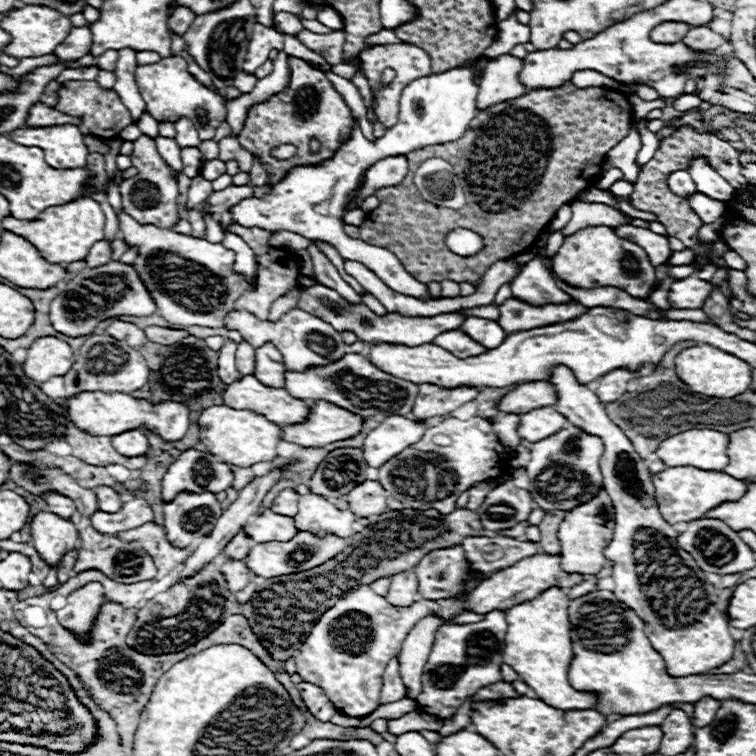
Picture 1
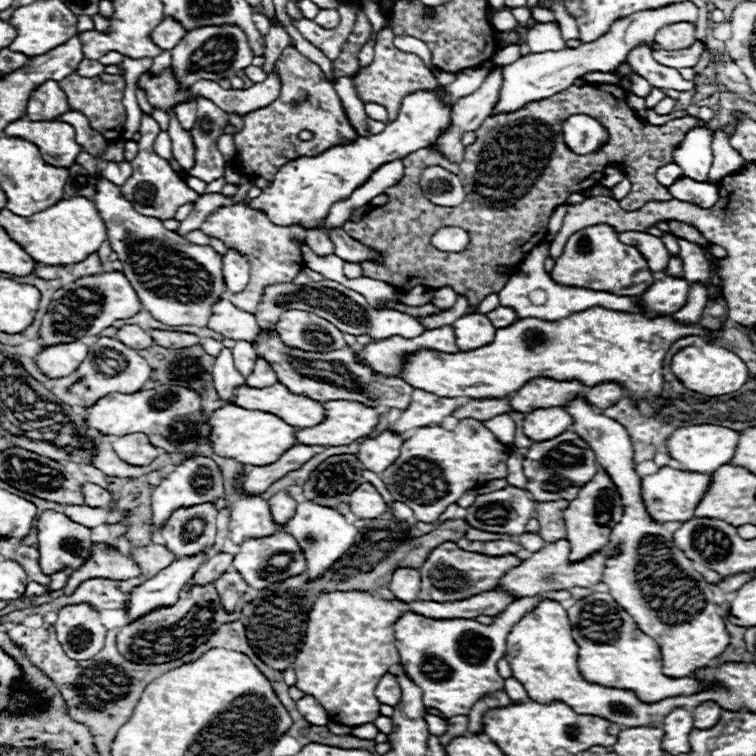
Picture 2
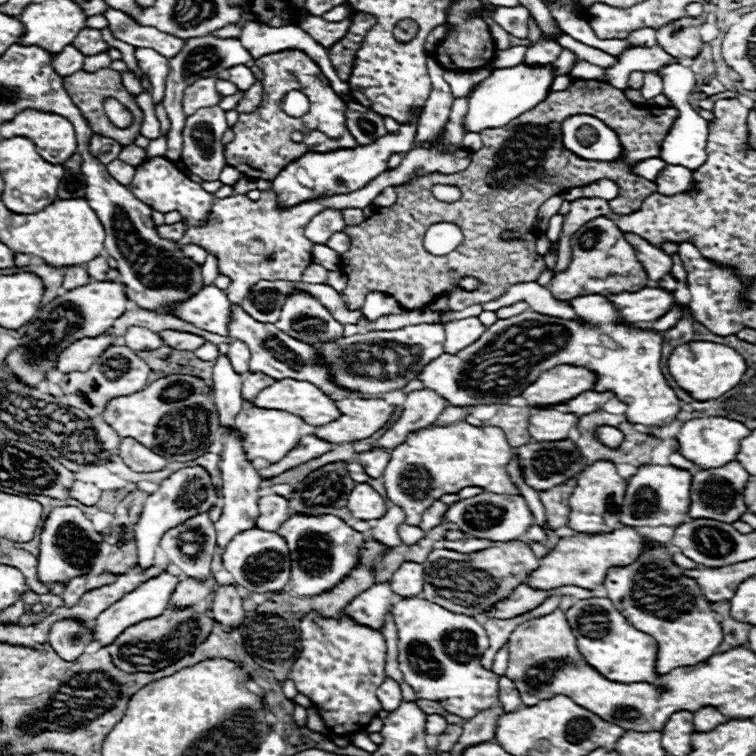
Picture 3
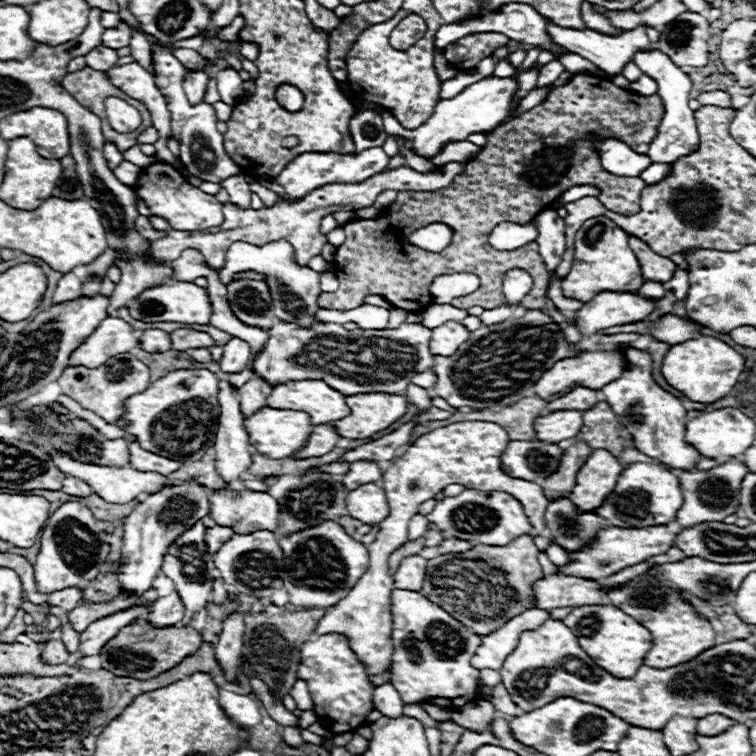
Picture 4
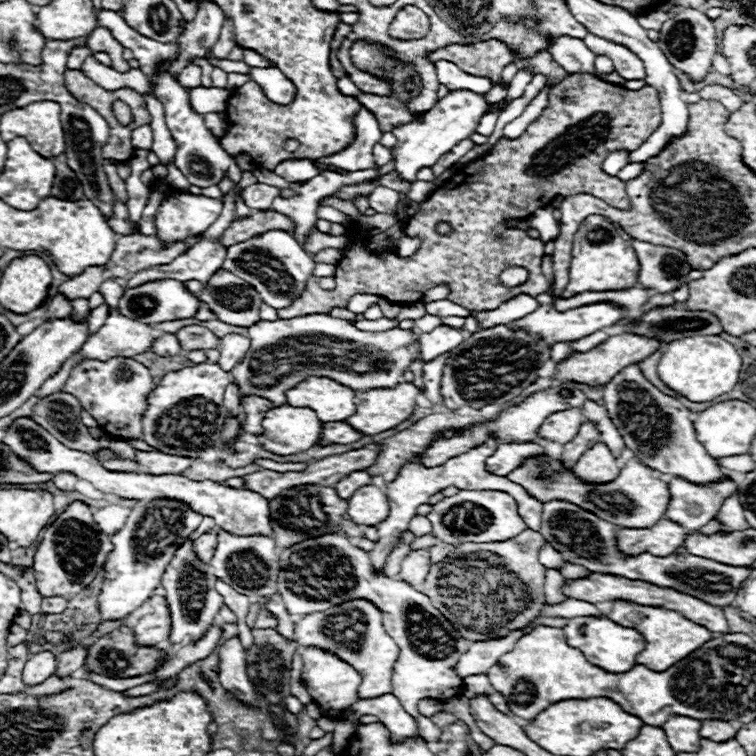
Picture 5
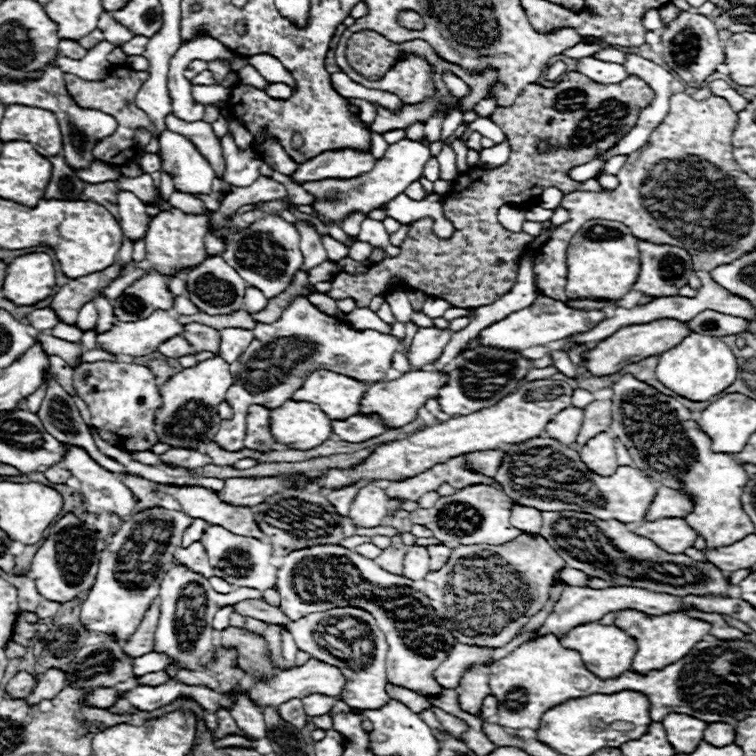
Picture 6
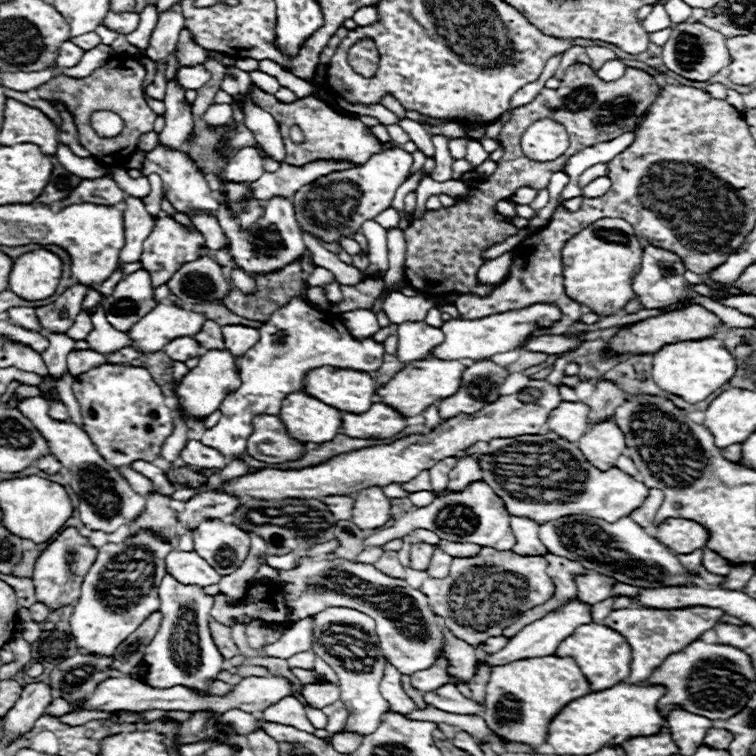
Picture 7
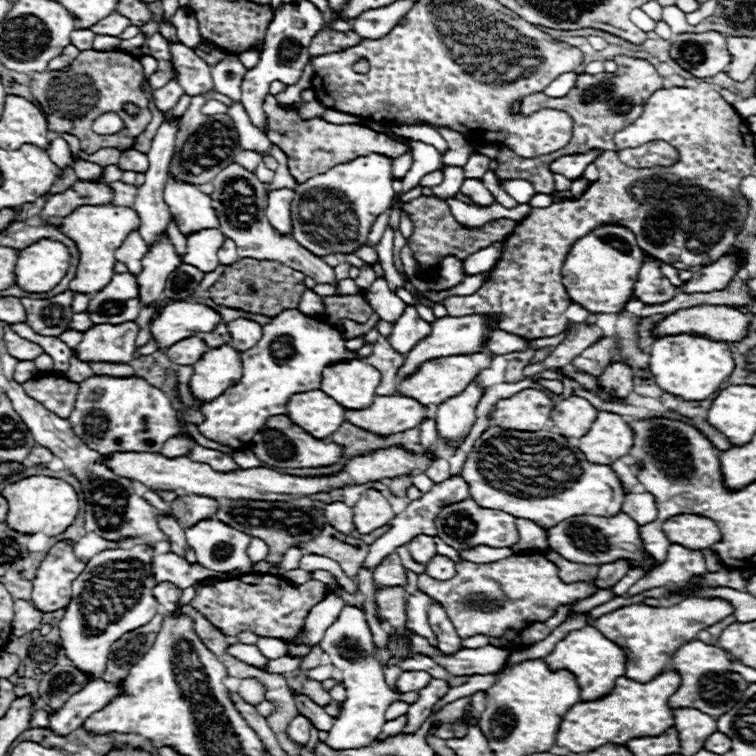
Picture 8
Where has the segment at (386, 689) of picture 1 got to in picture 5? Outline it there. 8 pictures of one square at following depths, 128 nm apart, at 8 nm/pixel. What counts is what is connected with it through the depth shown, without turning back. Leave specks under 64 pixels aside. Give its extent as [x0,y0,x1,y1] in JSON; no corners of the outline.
[339,694,418,740]

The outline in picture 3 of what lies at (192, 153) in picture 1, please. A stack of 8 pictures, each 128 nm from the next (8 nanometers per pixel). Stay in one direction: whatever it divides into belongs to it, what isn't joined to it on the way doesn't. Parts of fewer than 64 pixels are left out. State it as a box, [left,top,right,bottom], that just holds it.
[164,36,252,162]

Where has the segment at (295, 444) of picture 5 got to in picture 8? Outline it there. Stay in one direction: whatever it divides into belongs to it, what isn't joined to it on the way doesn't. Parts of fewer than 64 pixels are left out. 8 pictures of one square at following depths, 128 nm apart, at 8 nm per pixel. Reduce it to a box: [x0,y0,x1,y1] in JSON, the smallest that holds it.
[288,390,346,440]

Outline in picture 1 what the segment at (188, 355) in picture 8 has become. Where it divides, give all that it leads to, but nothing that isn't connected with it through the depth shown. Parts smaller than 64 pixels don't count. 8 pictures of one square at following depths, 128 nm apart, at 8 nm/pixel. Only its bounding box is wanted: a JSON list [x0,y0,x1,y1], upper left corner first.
[106,320,148,348]

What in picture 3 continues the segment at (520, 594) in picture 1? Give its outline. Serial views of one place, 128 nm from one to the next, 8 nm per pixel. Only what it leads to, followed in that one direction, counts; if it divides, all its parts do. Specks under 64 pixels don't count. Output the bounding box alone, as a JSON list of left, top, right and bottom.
[524,528,642,590]

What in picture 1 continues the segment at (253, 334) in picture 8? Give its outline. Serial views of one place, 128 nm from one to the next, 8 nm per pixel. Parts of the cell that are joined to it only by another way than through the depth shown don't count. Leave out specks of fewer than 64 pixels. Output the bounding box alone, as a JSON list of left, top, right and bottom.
[236,342,254,376]

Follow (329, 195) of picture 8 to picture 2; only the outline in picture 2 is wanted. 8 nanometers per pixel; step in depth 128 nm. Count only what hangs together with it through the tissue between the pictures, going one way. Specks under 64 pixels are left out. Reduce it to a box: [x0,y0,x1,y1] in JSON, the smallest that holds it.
[496,10,658,112]

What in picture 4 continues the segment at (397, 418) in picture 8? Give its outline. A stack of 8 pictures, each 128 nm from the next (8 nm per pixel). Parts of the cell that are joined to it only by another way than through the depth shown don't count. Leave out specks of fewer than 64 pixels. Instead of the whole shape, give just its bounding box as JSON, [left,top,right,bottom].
[290,424,340,458]

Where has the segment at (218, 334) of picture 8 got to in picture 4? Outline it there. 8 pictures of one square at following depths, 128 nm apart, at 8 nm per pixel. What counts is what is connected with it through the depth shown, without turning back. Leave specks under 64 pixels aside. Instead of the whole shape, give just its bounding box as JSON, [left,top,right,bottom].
[170,328,214,350]

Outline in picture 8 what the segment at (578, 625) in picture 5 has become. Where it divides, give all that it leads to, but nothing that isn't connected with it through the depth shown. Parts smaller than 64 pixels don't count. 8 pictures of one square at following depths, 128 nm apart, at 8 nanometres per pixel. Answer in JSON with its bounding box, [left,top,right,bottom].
[546,626,626,700]

